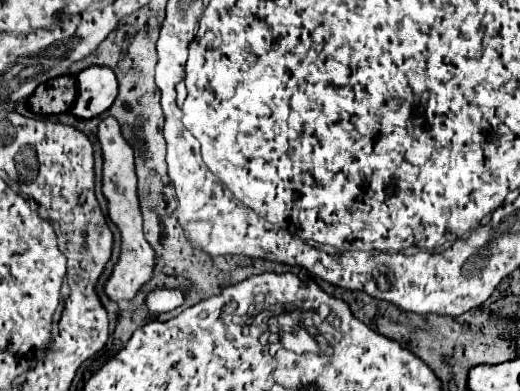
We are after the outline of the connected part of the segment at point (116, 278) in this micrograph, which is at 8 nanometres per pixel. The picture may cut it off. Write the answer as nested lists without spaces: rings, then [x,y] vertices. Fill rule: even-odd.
[[[105,117],[99,123],[97,139],[103,149],[103,193],[109,199],[109,217],[111,221],[121,229],[121,257],[115,265],[107,285],[105,293],[113,301],[129,301],[137,295],[137,291],[153,279],[155,267],[157,267],[157,255],[143,233],[143,215],[139,207],[139,195],[137,195],[137,173],[135,173],[135,155],[133,147],[125,141],[121,127],[115,117]]]

